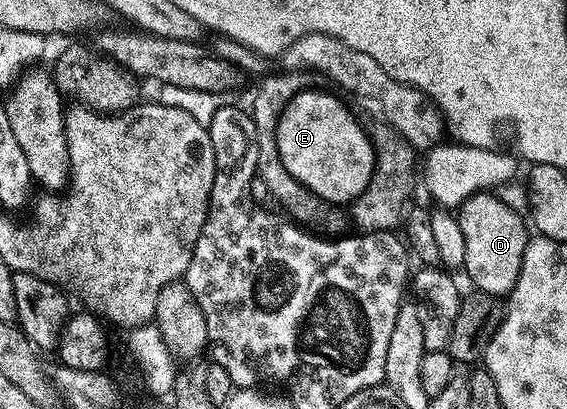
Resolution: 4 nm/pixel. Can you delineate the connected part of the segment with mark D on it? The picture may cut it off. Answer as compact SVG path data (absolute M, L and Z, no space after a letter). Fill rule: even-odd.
M489 190L478 191L461 203L456 214L460 233L464 233L464 274L475 283L473 286L485 295L506 297L520 277L520 265L524 265L528 223L504 200L497 199L496 195Z

